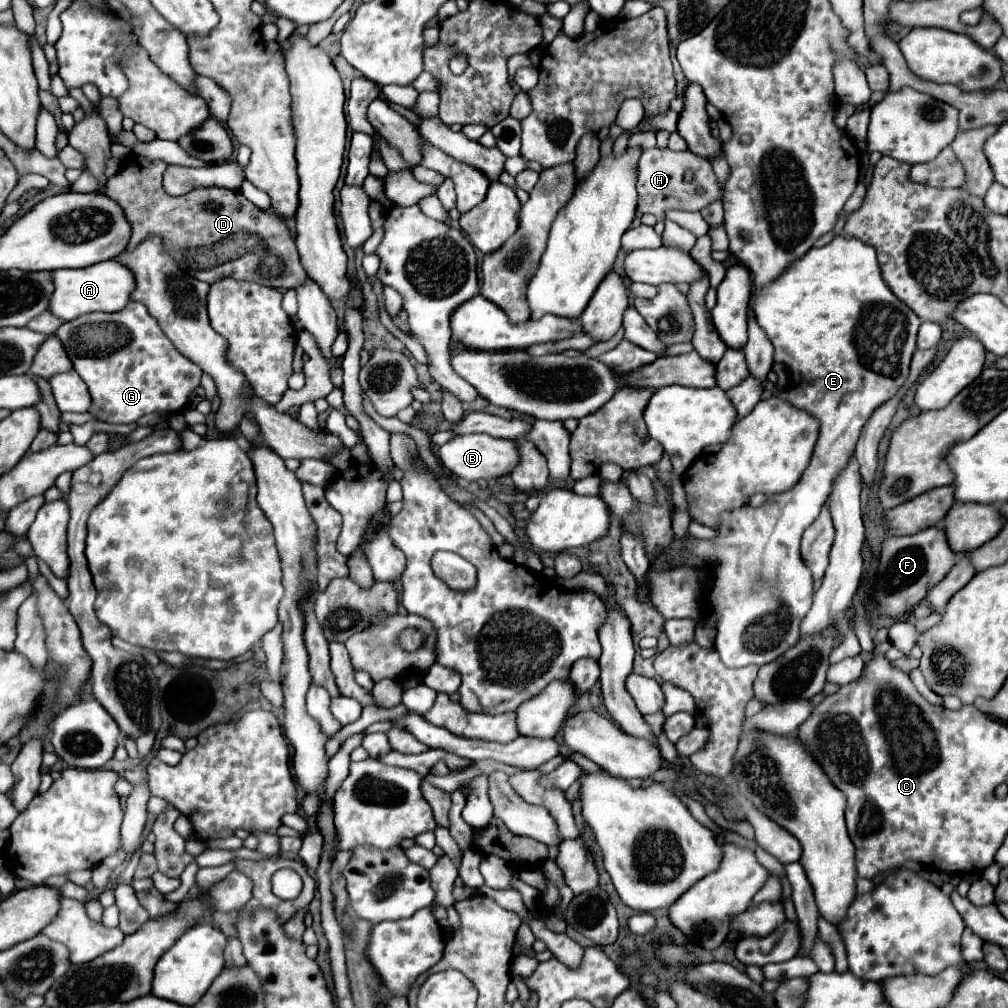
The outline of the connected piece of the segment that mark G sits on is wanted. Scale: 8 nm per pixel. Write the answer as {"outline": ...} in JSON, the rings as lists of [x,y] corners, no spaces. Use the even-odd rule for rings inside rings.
{"outline":[[[129,301],[125,309],[115,313],[87,313],[67,321],[57,329],[57,337],[65,345],[73,369],[87,383],[91,395],[89,413],[107,423],[135,423],[139,417],[153,411],[177,413],[185,407],[189,393],[199,385],[203,373],[201,367],[185,359],[185,355],[181,355],[173,343],[169,343],[157,321],[147,313],[145,305],[137,301]]]}

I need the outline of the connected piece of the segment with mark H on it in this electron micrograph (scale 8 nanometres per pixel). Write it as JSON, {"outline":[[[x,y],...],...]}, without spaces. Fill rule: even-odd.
{"outline":[[[653,147],[643,151],[639,159],[639,173],[637,173],[637,209],[641,213],[653,213],[657,217],[663,217],[669,209],[685,209],[685,211],[701,211],[713,201],[721,199],[721,187],[717,183],[717,177],[713,173],[711,163],[705,157],[693,155],[689,149],[685,151],[669,151]],[[685,173],[691,175],[689,181],[685,181]]]}

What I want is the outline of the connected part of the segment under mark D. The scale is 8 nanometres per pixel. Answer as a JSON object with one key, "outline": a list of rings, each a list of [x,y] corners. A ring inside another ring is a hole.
{"outline":[[[129,155],[121,171],[107,181],[107,195],[125,211],[131,223],[129,251],[147,235],[157,233],[165,241],[167,253],[191,277],[215,283],[225,277],[255,281],[275,289],[297,289],[307,275],[299,263],[295,239],[283,219],[257,209],[243,195],[221,187],[201,187],[181,197],[167,195],[161,177],[167,168],[161,160]],[[293,277],[293,281],[289,281]]]}

